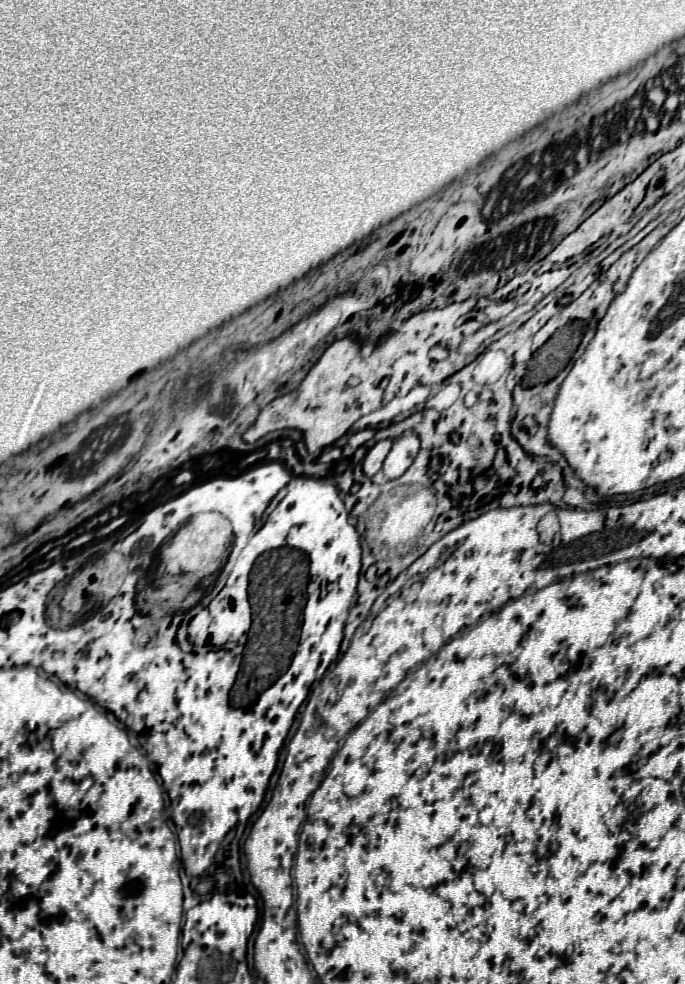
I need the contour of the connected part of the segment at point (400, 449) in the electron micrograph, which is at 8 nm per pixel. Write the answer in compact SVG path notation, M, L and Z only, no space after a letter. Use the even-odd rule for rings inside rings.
M405 434L393 440L393 448L383 462L383 474L387 480L395 480L407 472L419 452L419 438L415 434Z

